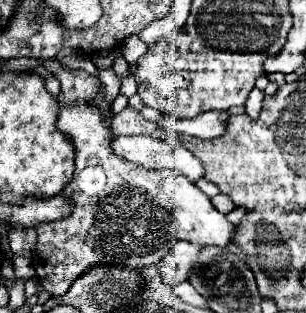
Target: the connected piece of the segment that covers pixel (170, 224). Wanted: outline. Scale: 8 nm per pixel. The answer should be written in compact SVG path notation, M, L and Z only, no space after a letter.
M85 104L61 106L57 128L75 146L75 174L61 192L61 196L69 198L71 202L71 214L55 222L37 224L39 258L35 260L35 272L41 288L51 296L63 296L73 284L75 276L83 274L83 270L87 270L91 264L115 262L131 268L145 268L159 262L163 256L167 256L177 238L191 240L199 246L225 246L231 242L231 234L235 230L233 224L225 220L225 214L213 208L209 198L191 180L175 170L145 170L115 156L109 148L113 134L103 120L99 120L99 112L95 112L95 108L87 108Z

